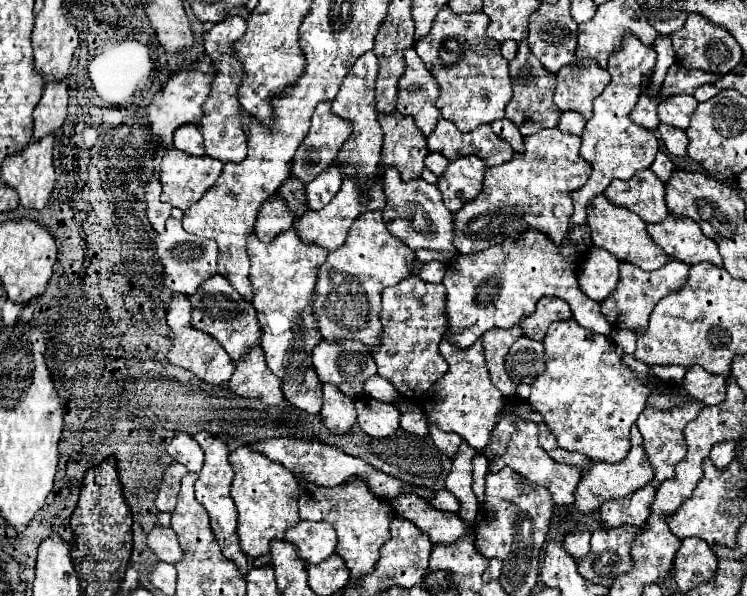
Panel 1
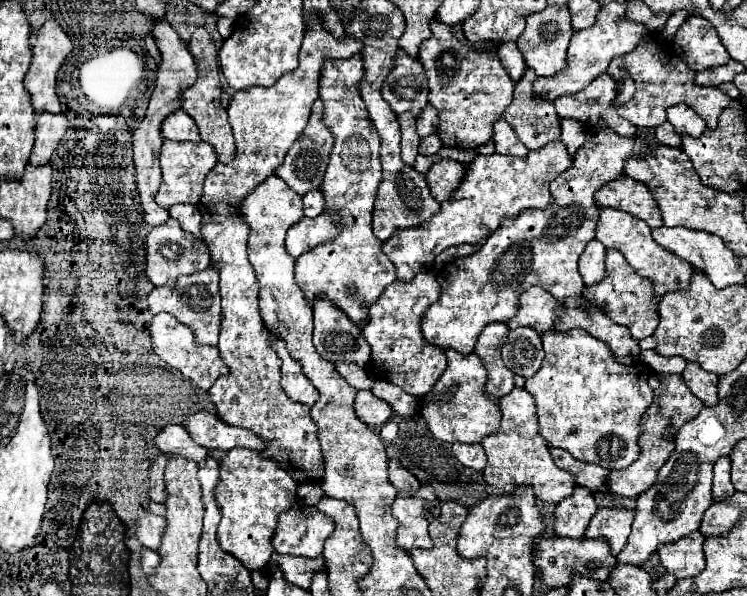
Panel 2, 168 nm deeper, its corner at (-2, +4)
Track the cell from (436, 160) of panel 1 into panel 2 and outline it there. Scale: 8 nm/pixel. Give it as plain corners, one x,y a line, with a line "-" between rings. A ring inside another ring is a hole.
433,134
433,136
427,136
427,138
423,138
423,140
421,140
419,154
423,154
423,156
437,154
437,152
441,150
441,146
443,146
443,142
439,140
439,136
437,136
437,134

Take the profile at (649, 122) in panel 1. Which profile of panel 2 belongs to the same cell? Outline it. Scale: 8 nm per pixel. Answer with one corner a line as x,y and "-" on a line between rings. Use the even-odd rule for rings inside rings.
647,36
647,40
641,40
639,46
635,48
635,52
625,54
623,58
615,58
609,64
607,74
613,76
617,82
621,82
623,70
627,70
629,76
635,80
637,90
629,102
625,102
617,108
617,112
621,118
629,120
637,128
655,128
655,126
663,124
667,120
665,110
669,106
675,106
677,102
685,102
707,122
707,128
713,130
713,128
717,128
719,112
731,102
731,98
721,94
715,86
711,86
711,88
695,86
693,70
689,70
689,66
683,64
683,60
679,56
675,56
669,46
657,48
657,40
653,36

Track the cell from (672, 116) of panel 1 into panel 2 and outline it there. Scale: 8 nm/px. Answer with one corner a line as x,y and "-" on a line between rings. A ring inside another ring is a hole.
675,104
667,110
667,120
673,124
675,132
679,134
689,134
689,136
699,136
707,126
703,124
703,118
697,116
697,112
687,106
687,104

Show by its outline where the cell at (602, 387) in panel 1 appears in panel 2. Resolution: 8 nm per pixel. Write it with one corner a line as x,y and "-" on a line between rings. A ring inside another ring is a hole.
583,328
567,330
567,332
551,332
541,336
545,358
539,368
539,372
525,382
525,390
535,398
537,404
537,416
539,416
539,434
557,448
563,448
571,452
577,460
599,464
607,470
613,468
627,468
637,456
639,456
639,418
647,410
647,406
653,402
653,390
647,384
649,370
641,364
639,372
635,366
623,366
611,356
611,350
607,344
595,340
589,332
583,332

